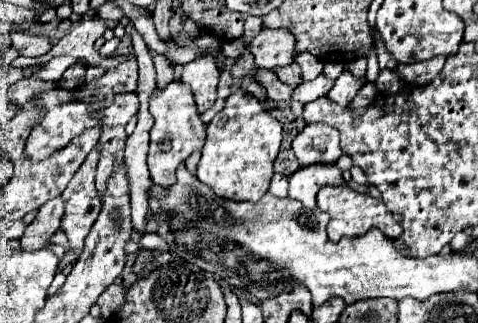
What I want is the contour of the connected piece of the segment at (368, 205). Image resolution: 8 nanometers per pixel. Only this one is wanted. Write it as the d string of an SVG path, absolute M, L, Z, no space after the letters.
M347 185L341 187L325 187L317 193L317 207L325 213L329 213L331 221L327 225L327 235L333 243L337 243L341 237L359 237L365 235L371 227L379 227L387 237L399 239L401 237L401 225L389 215L385 203L381 199L373 199L365 193L359 193Z

